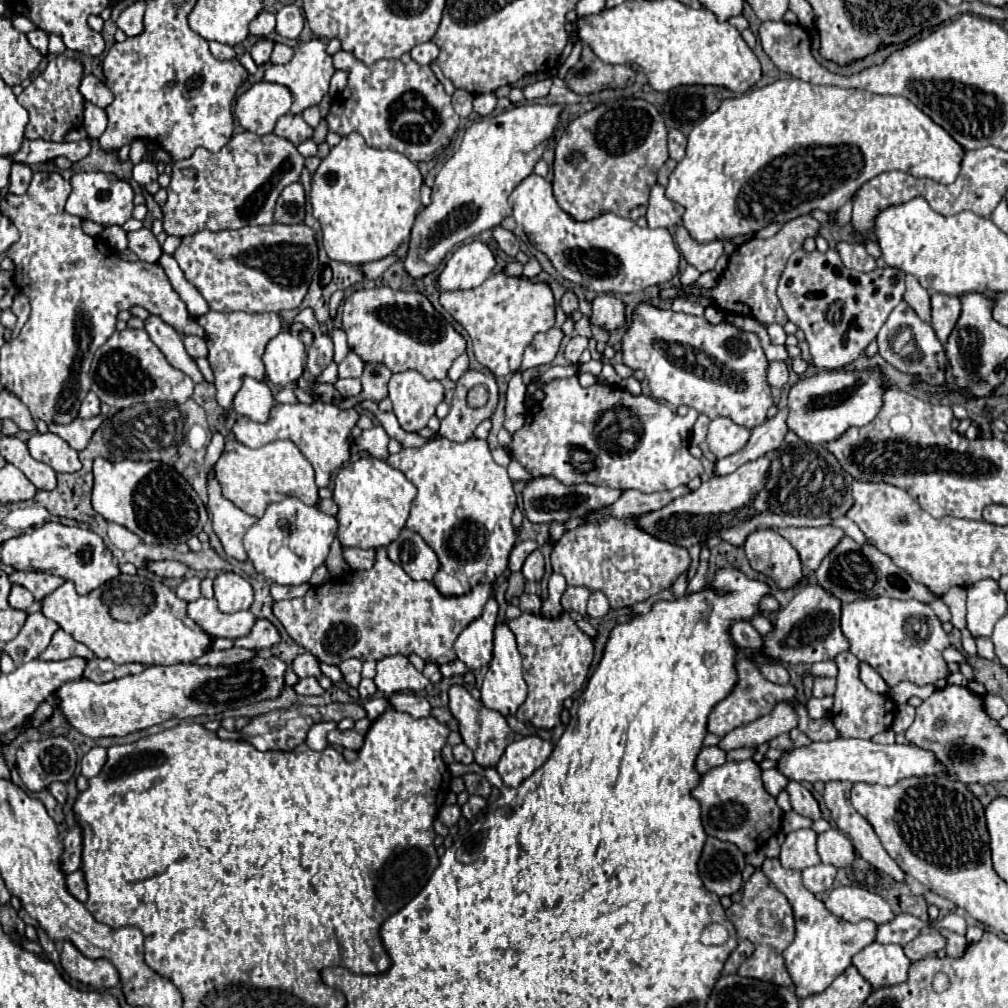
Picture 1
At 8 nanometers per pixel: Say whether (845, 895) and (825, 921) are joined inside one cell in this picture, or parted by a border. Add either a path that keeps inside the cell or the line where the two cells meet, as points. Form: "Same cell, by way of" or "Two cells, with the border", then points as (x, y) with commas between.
Two cells, with the border (824, 900), (825, 907), (832, 914), (842, 918), (842, 920), (846, 920), (846, 922), (858, 923), (860, 920), (869, 920), (877, 925)

